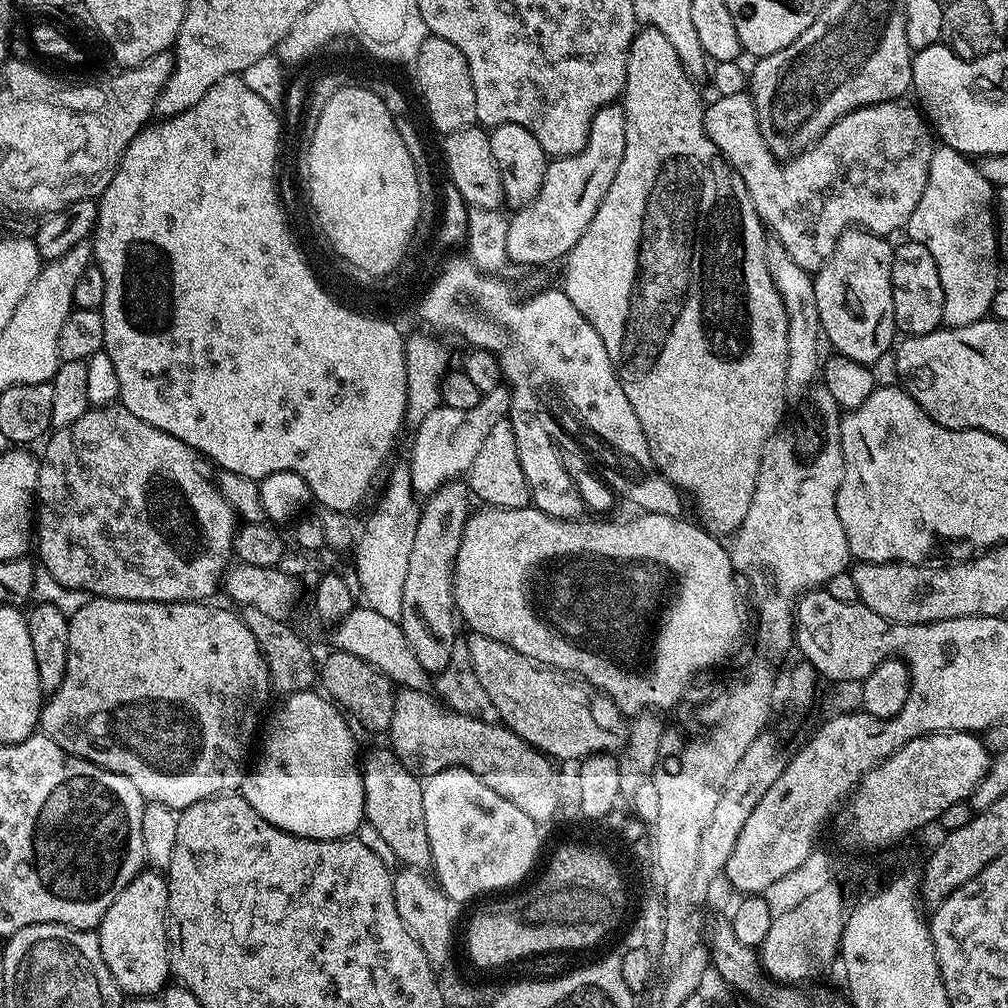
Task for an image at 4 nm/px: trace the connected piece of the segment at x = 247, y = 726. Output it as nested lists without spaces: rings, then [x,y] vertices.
[[[105,596],[90,598],[82,610],[78,610],[68,621],[68,661],[66,662],[66,674],[62,678],[62,686],[47,697],[46,703],[40,710],[39,731],[48,736],[53,742],[62,746],[72,756],[80,756],[83,760],[88,760],[92,764],[97,764],[100,768],[105,768],[111,772],[122,774],[138,786],[138,794],[144,796],[145,801],[170,806],[177,810],[189,808],[194,802],[199,800],[208,800],[211,796],[222,796],[232,794],[239,789],[240,783],[244,780],[244,773],[249,771],[250,759],[248,760],[248,751],[252,748],[252,735],[256,732],[256,723],[260,720],[260,707],[264,704],[264,691],[269,691],[270,681],[268,679],[268,665],[264,663],[264,656],[260,652],[258,642],[254,638],[252,631],[244,625],[243,619],[232,612],[227,612],[224,608],[211,608],[213,605],[208,602],[193,602],[190,604],[163,604],[162,602],[146,602],[145,600],[111,600]]]

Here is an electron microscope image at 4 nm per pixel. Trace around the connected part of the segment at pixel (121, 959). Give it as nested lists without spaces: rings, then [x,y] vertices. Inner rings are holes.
[[[141,870],[110,902],[110,910],[98,925],[102,958],[120,987],[129,997],[155,997],[170,980],[168,962],[168,881],[159,871]]]

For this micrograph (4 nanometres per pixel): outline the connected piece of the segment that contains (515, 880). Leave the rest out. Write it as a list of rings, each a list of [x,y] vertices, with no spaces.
[[[447,768],[435,772],[423,781],[423,785],[422,810],[426,818],[426,838],[430,838],[434,879],[449,900],[472,900],[483,892],[496,892],[499,888],[515,889],[533,875],[532,867],[540,856],[541,829],[532,821],[530,814],[518,810],[518,806],[502,798],[502,794],[494,794],[494,790],[490,790],[490,786],[486,786],[486,782],[468,768]]]

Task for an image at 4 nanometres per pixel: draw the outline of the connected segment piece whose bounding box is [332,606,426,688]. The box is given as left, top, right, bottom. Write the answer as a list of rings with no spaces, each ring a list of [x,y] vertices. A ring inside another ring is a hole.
[[[367,606],[353,607],[352,612],[335,625],[333,632],[336,632],[332,636],[336,643],[333,645],[339,651],[362,658],[367,664],[377,668],[387,680],[392,681],[393,685],[417,688],[422,684],[423,678],[426,678],[422,662],[418,662],[414,650],[410,650],[410,642],[406,642],[406,634],[402,634],[399,623],[378,614],[377,610]]]

